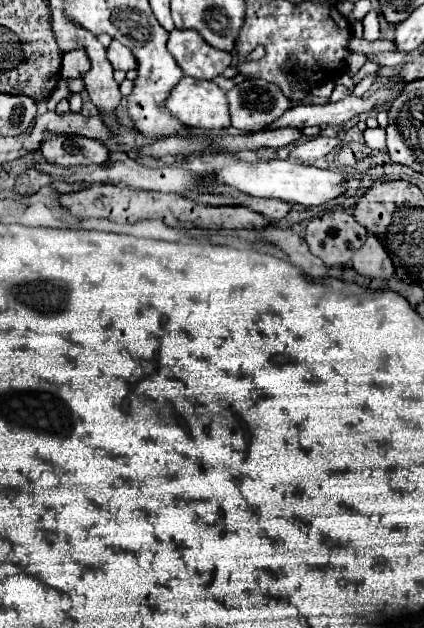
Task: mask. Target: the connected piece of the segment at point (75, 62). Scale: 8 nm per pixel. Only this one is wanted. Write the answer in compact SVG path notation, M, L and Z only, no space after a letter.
M72 50L72 52L66 52L62 56L62 78L80 78L88 72L90 68L90 60L88 56L84 54L84 50Z

